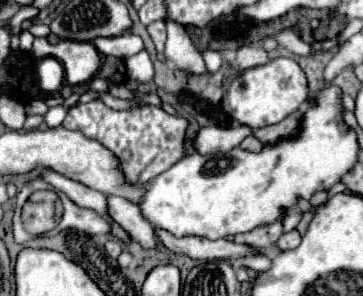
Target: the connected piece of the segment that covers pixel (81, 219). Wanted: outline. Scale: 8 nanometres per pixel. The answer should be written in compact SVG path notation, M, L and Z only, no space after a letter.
M58 192L58 198L64 204L64 216L58 230L72 228L86 234L106 234L106 236L112 234L112 224L108 218L100 216L96 210L76 206L64 192Z

